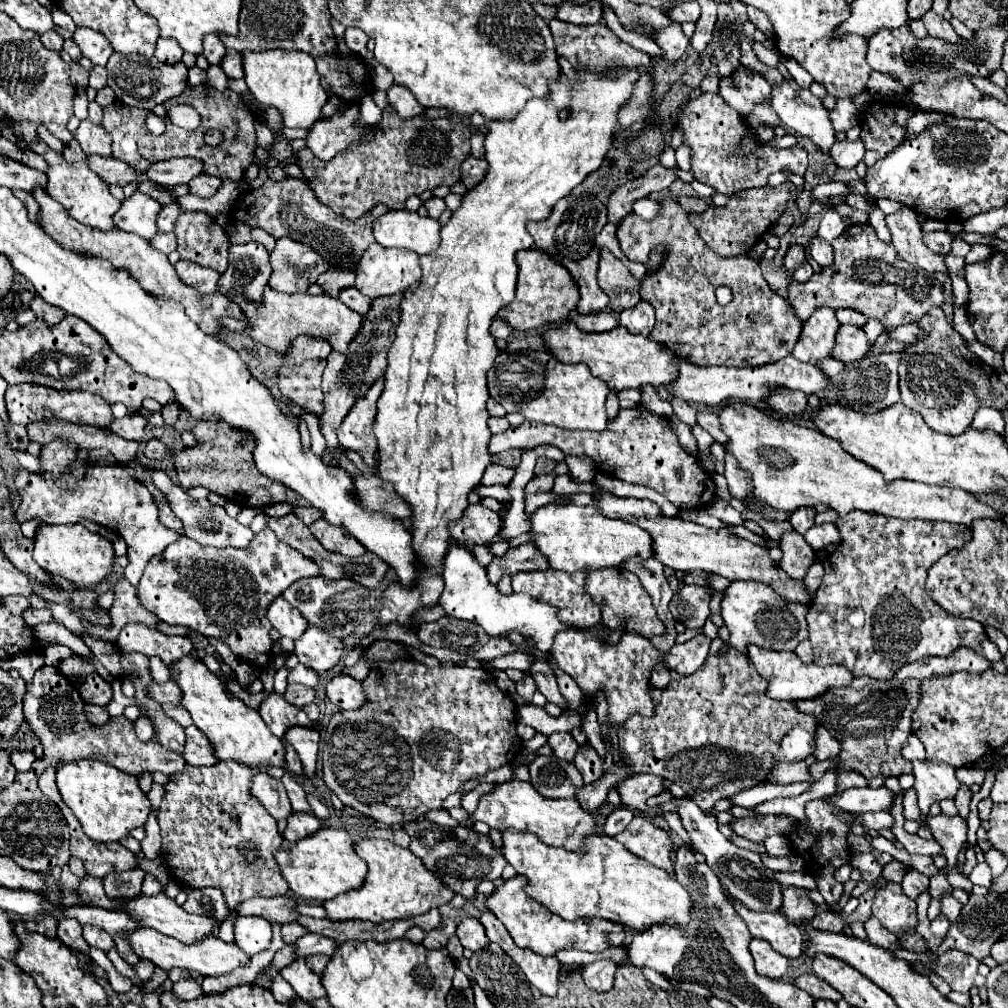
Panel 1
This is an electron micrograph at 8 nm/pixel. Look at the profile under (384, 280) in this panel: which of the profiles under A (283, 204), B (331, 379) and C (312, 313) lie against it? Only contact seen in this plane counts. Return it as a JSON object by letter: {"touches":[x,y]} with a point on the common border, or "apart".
{"A":{"touches":[362,254]},"B":{"touches":[387,295]},"C":"apart"}

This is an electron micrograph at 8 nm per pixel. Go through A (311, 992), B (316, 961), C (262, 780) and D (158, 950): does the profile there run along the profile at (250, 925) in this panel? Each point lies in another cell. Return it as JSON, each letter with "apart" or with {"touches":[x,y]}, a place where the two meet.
{"A":"apart","B":"apart","C":"apart","D":{"touches":[241,949]}}

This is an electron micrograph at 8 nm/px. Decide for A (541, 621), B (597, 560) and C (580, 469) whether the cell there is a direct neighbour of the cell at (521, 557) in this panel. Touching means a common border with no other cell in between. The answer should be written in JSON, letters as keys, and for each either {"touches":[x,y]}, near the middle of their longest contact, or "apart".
{"A":{"touches":[488,577]},"B":{"touches":[541,552]},"C":"apart"}

